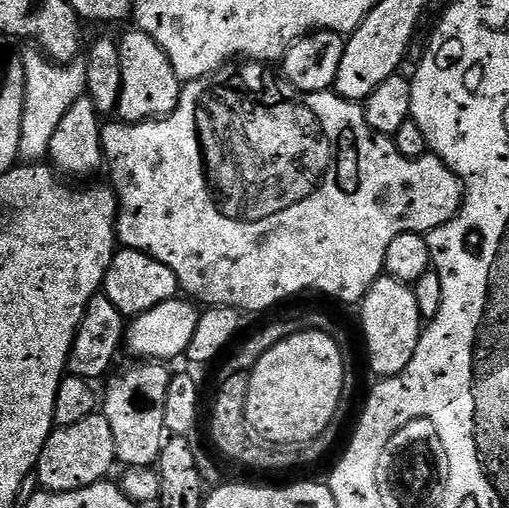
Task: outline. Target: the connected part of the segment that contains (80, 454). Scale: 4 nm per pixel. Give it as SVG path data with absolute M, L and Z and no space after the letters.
M95 412L88 416L88 420L80 420L80 424L60 426L51 433L50 439L44 444L42 455L38 458L36 477L39 487L52 492L72 492L76 488L91 486L93 482L101 482L109 475L106 473L116 466L117 457L116 444L112 440L112 428L105 414Z

